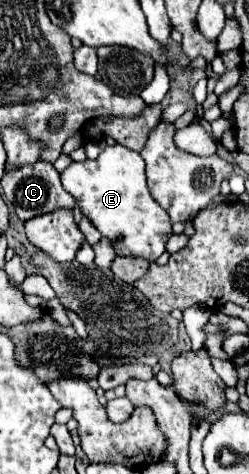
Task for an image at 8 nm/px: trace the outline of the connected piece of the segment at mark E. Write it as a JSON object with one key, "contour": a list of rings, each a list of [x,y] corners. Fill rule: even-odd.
{"contour":[[[112,144],[106,146],[96,160],[74,162],[62,172],[62,186],[76,198],[84,216],[92,220],[104,238],[110,238],[118,256],[140,256],[156,260],[172,236],[172,220],[168,212],[150,196],[146,188],[144,160],[138,152]]]}

